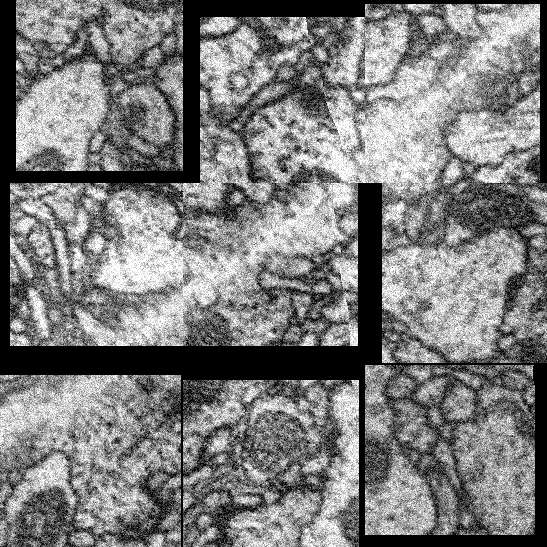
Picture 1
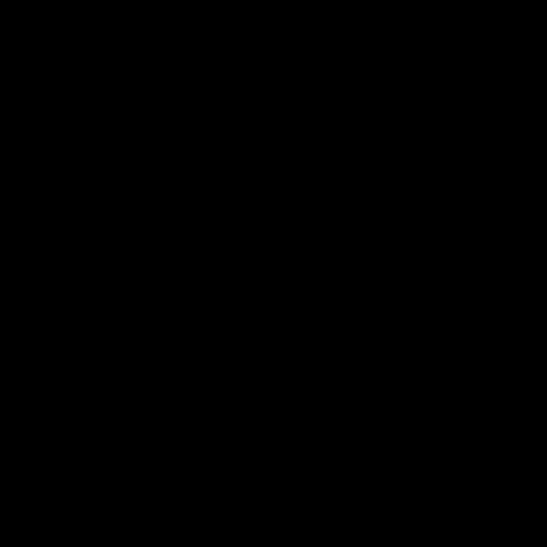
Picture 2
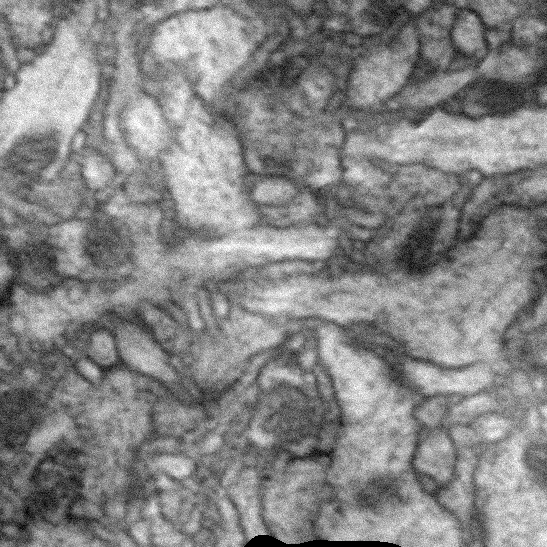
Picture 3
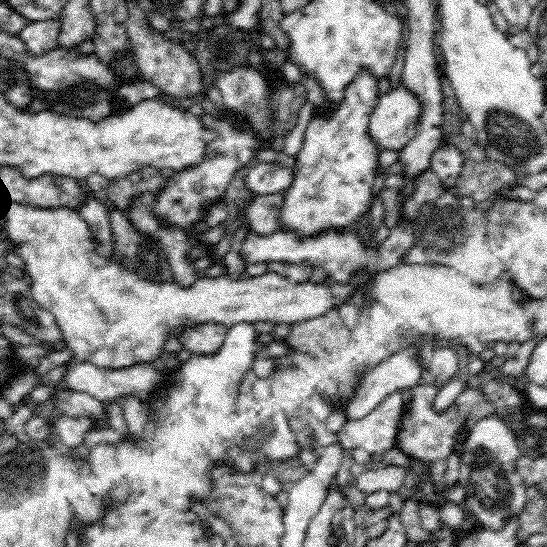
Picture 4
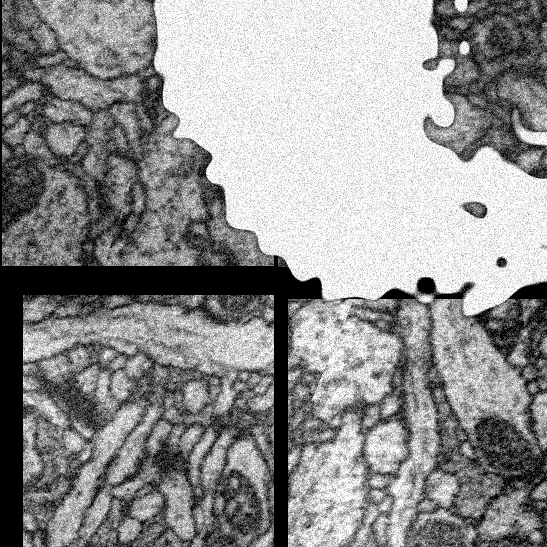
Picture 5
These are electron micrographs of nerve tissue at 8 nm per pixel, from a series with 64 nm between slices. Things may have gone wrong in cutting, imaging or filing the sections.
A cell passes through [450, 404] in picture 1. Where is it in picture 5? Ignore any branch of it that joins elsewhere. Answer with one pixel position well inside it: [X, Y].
[62, 139]

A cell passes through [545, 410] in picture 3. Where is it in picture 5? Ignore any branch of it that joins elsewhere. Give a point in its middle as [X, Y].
[13, 136]

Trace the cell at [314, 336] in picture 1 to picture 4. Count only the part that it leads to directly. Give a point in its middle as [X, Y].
[263, 369]

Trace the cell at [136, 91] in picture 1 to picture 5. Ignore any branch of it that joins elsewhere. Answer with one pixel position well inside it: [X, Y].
[385, 446]

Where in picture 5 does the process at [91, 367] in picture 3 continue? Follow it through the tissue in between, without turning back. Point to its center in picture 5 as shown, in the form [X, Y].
[194, 434]

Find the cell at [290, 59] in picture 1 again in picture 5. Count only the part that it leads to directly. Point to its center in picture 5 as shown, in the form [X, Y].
[335, 363]

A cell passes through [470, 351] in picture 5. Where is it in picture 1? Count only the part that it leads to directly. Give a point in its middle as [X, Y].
[46, 149]

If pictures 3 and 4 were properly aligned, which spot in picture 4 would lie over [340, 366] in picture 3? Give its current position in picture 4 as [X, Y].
[228, 369]

